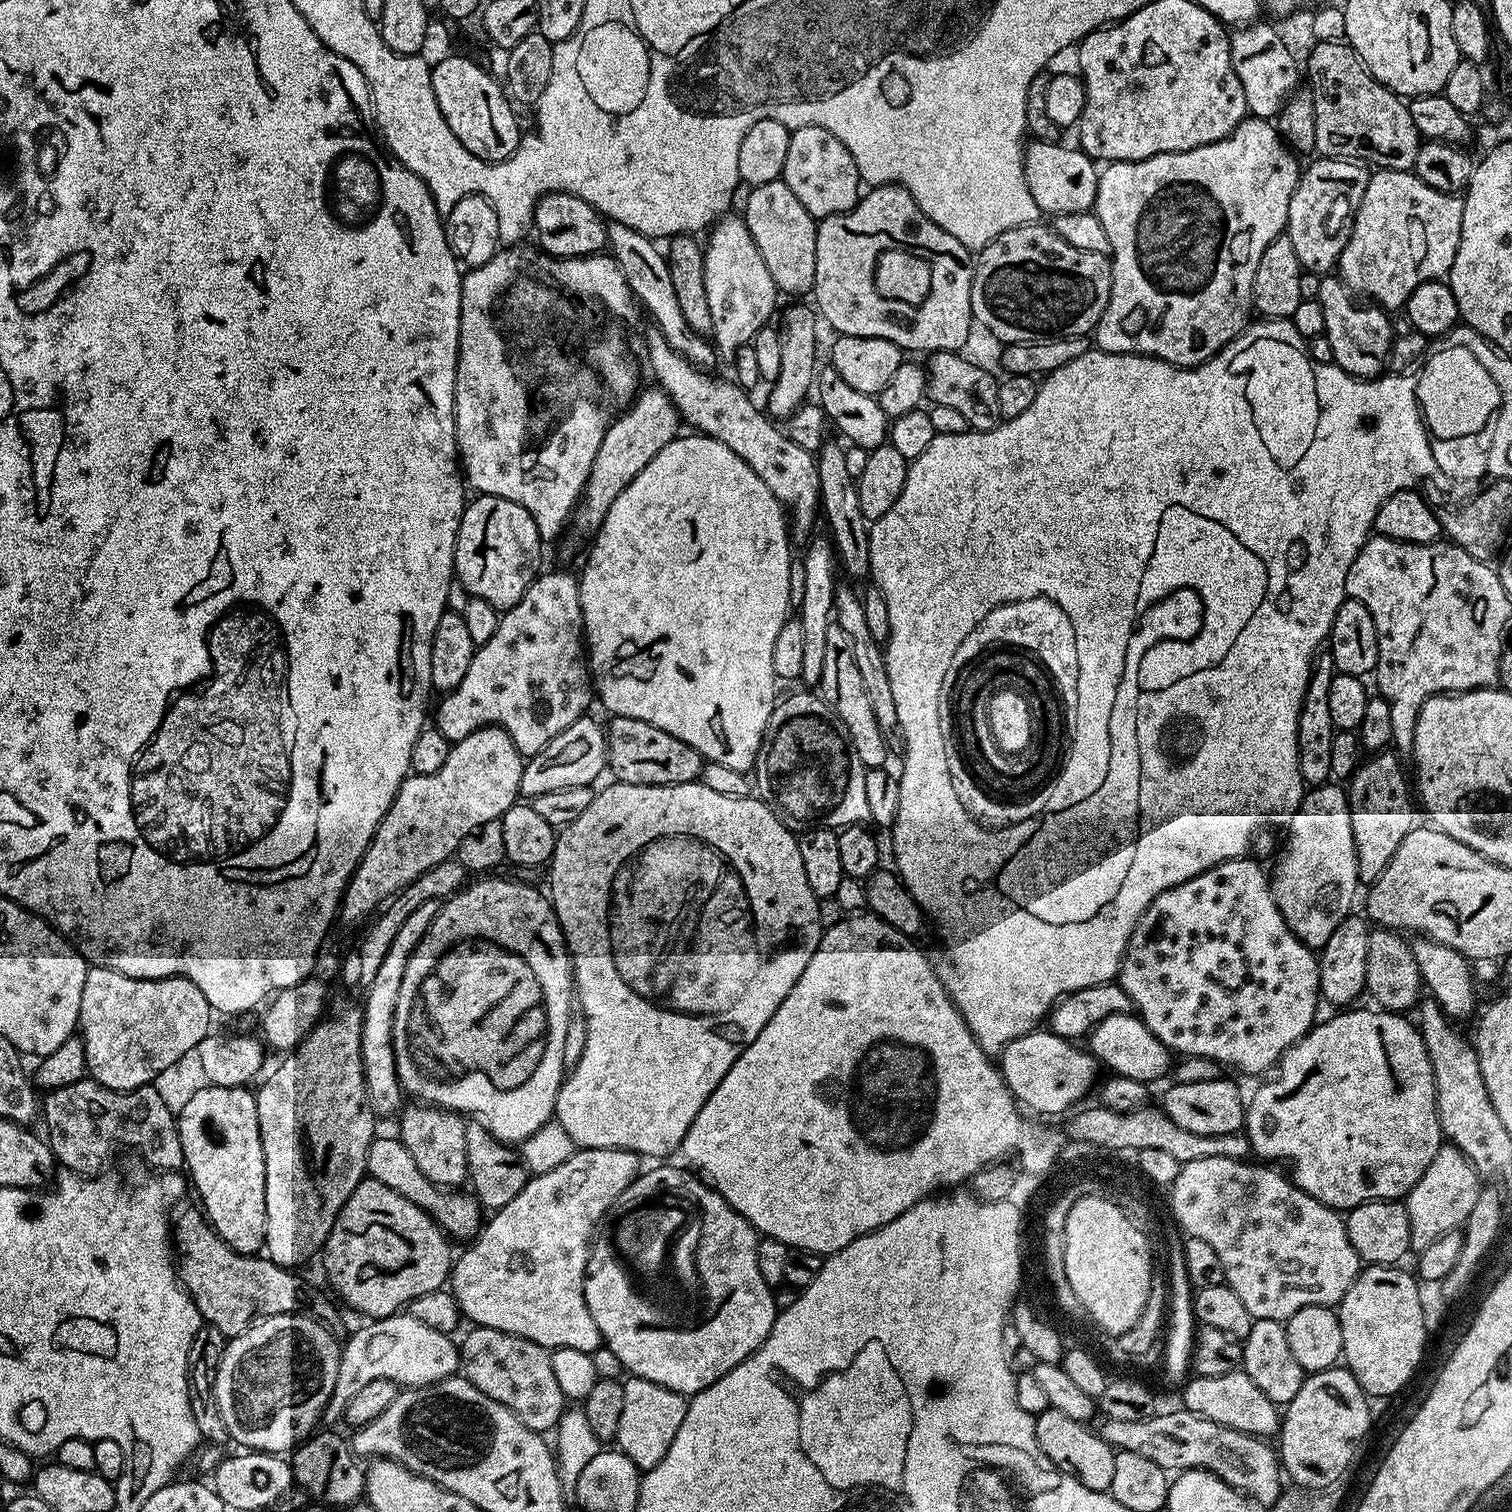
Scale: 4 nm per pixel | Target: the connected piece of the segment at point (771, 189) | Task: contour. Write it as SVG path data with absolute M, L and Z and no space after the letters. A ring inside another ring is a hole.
M784 180L753 185L742 211L751 237L762 254L770 276L781 293L804 294L815 287L817 270L817 221L795 197Z

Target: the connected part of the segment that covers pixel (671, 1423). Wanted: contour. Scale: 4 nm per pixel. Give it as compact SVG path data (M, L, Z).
M629 1375L623 1385L622 1419L618 1422L615 1443L641 1473L646 1473L666 1458L666 1450L670 1450L670 1442L674 1442L678 1434L678 1426L682 1426L688 1406L679 1392L658 1386L641 1376Z

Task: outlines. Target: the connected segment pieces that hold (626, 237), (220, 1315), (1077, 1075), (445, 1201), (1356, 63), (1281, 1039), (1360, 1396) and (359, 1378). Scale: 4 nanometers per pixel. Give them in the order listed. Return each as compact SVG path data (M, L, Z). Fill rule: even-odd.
M615 222L608 224L608 246L616 265L622 270L626 282L630 286L633 297L638 301L641 309L652 315L651 323L662 330L662 338L679 356L686 358L701 370L711 369L712 363L717 363L718 357L713 345L705 337L694 334L690 326L686 326L686 318L678 307L678 297L674 294L674 281L670 279L670 266L667 255L662 251L653 237L630 230L630 226L622 226Z
M199 1207L188 1208L178 1216L174 1220L178 1279L184 1291L191 1296L205 1325L218 1329L225 1338L231 1338L246 1331L257 1318L299 1313L300 1300L305 1300L312 1307L311 1315L325 1325L333 1326L339 1322L335 1306L326 1297L315 1296L299 1276L299 1271L278 1266L260 1254L238 1254L222 1242Z
M1051 1030L1027 1032L1022 1038L1014 1038L1014 1042L1010 1042L1004 1047L998 1060L998 1067L1005 1082L1008 1083L1008 1089L1012 1091L1017 1105L1023 1106L1029 1113L1031 1113L1030 1111L1041 1112L1044 1116L1056 1116L1059 1112L1066 1111L1071 1104L1078 1103L1091 1090L1092 1083L1094 1083L1093 1088L1097 1083L1098 1061L1091 1051L1084 1049L1083 1052L1080 1046L1073 1041L1063 1040L1061 1036L1056 1036Z
M380 1134L372 1141L368 1151L367 1175L373 1180L382 1182L382 1186L390 1186L390 1190L402 1194L402 1198L410 1198L410 1202L414 1202L414 1206L426 1210L426 1214L430 1214L436 1219L437 1226L444 1231L445 1236L453 1241L471 1241L482 1227L480 1201L467 1191L464 1193L464 1190L440 1188L434 1182L430 1182L430 1178L426 1178L426 1174L422 1174L422 1170L418 1170L418 1162L414 1162L414 1158L410 1158L410 1150L406 1150L406 1146L395 1135Z
M1316 42L1311 45L1312 53L1306 64L1306 80L1309 80L1312 94L1312 110L1310 115L1317 122L1317 142L1315 151L1324 158L1338 160L1355 160L1377 169L1398 170L1407 172L1415 169L1418 150L1422 143L1419 130L1414 126L1414 118L1410 118L1407 103L1384 84L1379 84L1361 61L1360 56L1347 44L1334 42Z
M1252 858L1223 860L1218 866L1158 894L1158 898L1154 898L1154 902L1150 902L1150 906L1142 914L1138 926L1134 926L1132 941L1126 946L1124 962L1120 965L1118 983L1122 986L1122 990L1126 990L1126 994L1130 994L1135 1015L1139 1016L1141 1022L1150 1030L1150 1034L1158 1038L1158 1042L1168 1047L1169 1052L1179 1054L1181 1057L1210 1058L1222 1066L1228 1067L1229 1064L1230 1067L1237 1068L1248 1076L1263 1077L1275 1069L1287 1048L1292 1048L1317 1023L1316 1007L1321 1007L1322 995L1317 953L1307 948L1293 934L1290 926L1286 926L1282 918L1282 910L1278 910L1278 902L1274 902L1269 873L1260 864L1263 863Z
M1333 1366L1305 1375L1302 1390L1294 1394L1294 1398L1283 1409L1278 1433L1278 1455L1283 1471L1293 1485L1313 1490L1328 1490L1332 1483L1347 1470L1356 1456L1356 1440L1360 1440L1368 1432L1368 1427L1374 1424L1374 1419L1368 1409L1369 1397L1360 1389L1360 1383L1354 1374L1344 1366Z
M397 1314L381 1316L365 1324L368 1325L358 1329L345 1344L343 1341L340 1348L338 1378L334 1378L332 1396L326 1402L322 1413L325 1425L336 1426L336 1423L344 1420L344 1411L350 1398L354 1398L354 1394L358 1394L358 1390L362 1390L362 1386L366 1386L366 1382L389 1380L405 1389L424 1388L427 1384L436 1384L439 1380L446 1380L449 1376L457 1375L460 1368L460 1350L457 1341L455 1339L452 1341L453 1337L447 1332L433 1330L430 1326L426 1326L426 1322L418 1322L418 1318L407 1314Z

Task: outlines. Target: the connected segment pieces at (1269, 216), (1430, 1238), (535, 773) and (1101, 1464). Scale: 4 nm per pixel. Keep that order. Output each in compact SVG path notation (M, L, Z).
M1246 118L1226 138L1210 142L1206 146L1198 146L1194 150L1154 154L1154 158L1145 160L1118 160L1109 163L1105 167L1108 169L1100 172L1094 211L1098 222L1102 222L1102 230L1106 230L1106 238L1110 238L1112 285L1110 302L1106 302L1106 310L1094 329L1095 347L1101 352L1143 354L1177 364L1180 368L1194 368L1222 351L1227 344L1231 344L1244 331L1250 320L1248 312L1253 311L1254 270L1258 270L1258 262L1262 262L1266 246L1270 246L1270 242L1274 242L1274 238L1281 236L1288 227L1290 198L1302 171L1301 165L1296 165L1295 159L1297 157L1292 148L1281 139L1277 129L1269 121Z
M1441 1146L1426 1174L1408 1191L1406 1207L1410 1214L1413 1249L1424 1249L1448 1231L1459 1229L1479 1198L1482 1177L1463 1153L1453 1146Z
M585 714L579 720L575 720L562 734L558 734L538 754L527 757L524 769L522 770L522 782L520 783L521 797L531 798L550 794L554 790L566 790L570 786L592 786L599 778L600 771L605 771L608 763L608 737L603 723L591 720L591 715Z
M1048 1408L1040 1416L1035 1417L1036 1437L1038 1438L1038 1446L1042 1446L1042 1454L1046 1454L1046 1458L1050 1458L1050 1462L1054 1462L1054 1466L1058 1466L1058 1470L1062 1470L1066 1475L1074 1477L1078 1482L1082 1482L1082 1486L1086 1486L1095 1492L1108 1492L1114 1482L1114 1458L1116 1452L1107 1442L1100 1437L1099 1431L1088 1429L1089 1425L1082 1420L1075 1420L1068 1417L1067 1414L1061 1414L1059 1410Z

